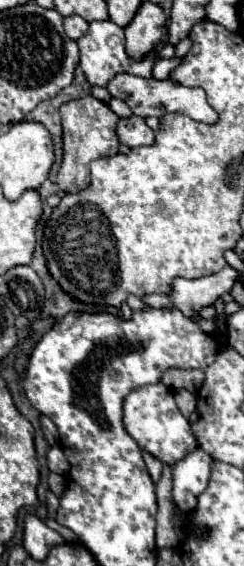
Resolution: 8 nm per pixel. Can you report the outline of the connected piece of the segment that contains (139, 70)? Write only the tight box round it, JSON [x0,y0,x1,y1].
[78,19,158,87]

